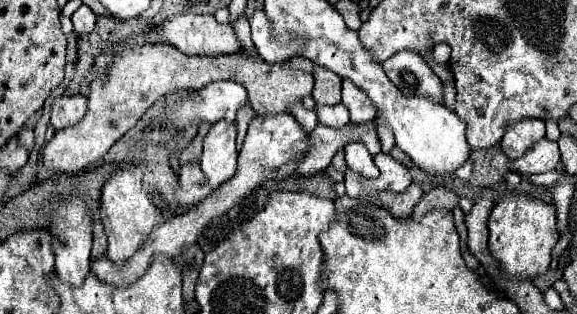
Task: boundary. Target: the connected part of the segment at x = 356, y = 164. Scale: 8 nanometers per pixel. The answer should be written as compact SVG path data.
M350 143L344 147L344 151L346 151L346 163L352 171L356 171L358 175L368 177L368 179L376 179L380 175L378 167L372 161L372 155L368 153L368 149L362 143Z

